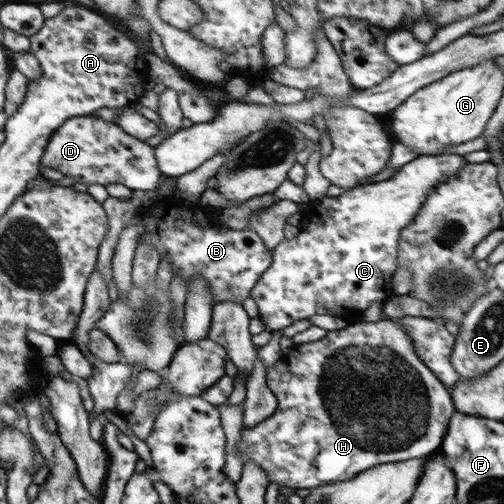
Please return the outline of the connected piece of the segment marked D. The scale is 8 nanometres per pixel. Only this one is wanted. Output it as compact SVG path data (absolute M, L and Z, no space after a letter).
M90 114L69 118L50 137L42 155L43 164L38 177L44 177L43 167L59 170L76 180L76 186L90 184L124 184L131 190L155 190L164 176L154 157L155 144L130 136L114 122L104 121Z

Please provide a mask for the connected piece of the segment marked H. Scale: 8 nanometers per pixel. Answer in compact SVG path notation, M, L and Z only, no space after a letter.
M351 318L351 322L343 329L328 331L324 338L317 341L301 342L294 346L289 355L283 355L278 362L272 364L272 368L268 368L265 380L278 402L277 410L256 427L243 428L242 438L237 446L239 459L243 464L245 460L250 459L254 464L260 466L271 483L275 482L280 487L286 486L294 490L298 488L311 489L322 483L350 480L363 470L370 469L371 466L428 457L439 451L444 436L447 434L450 418L454 416L456 411L454 403L452 403L451 388L442 384L436 375L426 367L426 364L418 359L409 334L399 324L391 322L390 319L381 319L378 322L359 322L355 318Z

